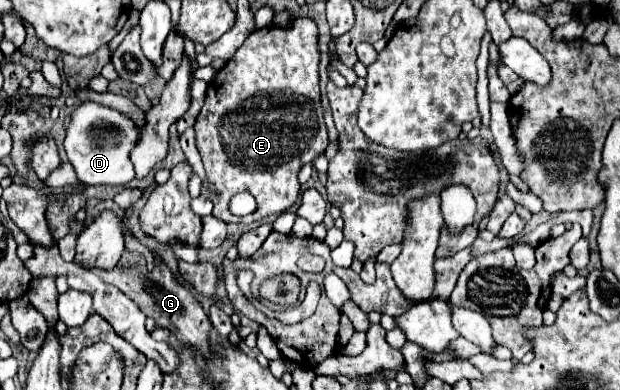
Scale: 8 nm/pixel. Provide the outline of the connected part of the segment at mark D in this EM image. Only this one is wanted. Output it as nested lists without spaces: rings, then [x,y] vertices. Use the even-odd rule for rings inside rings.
[[[86,101],[72,113],[72,123],[66,131],[64,149],[68,155],[68,161],[72,163],[78,179],[86,185],[124,185],[134,179],[134,167],[128,159],[130,149],[138,141],[138,127],[134,121],[124,117],[122,113],[102,107],[98,103]],[[114,133],[112,141],[96,141],[98,135],[110,135]]]

